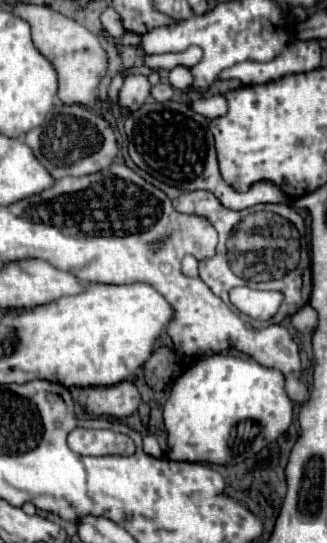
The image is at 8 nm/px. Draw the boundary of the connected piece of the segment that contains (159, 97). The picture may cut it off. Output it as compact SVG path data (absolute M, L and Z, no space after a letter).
M158 83L152 87L152 97L156 101L168 101L172 97L172 87L168 83Z

